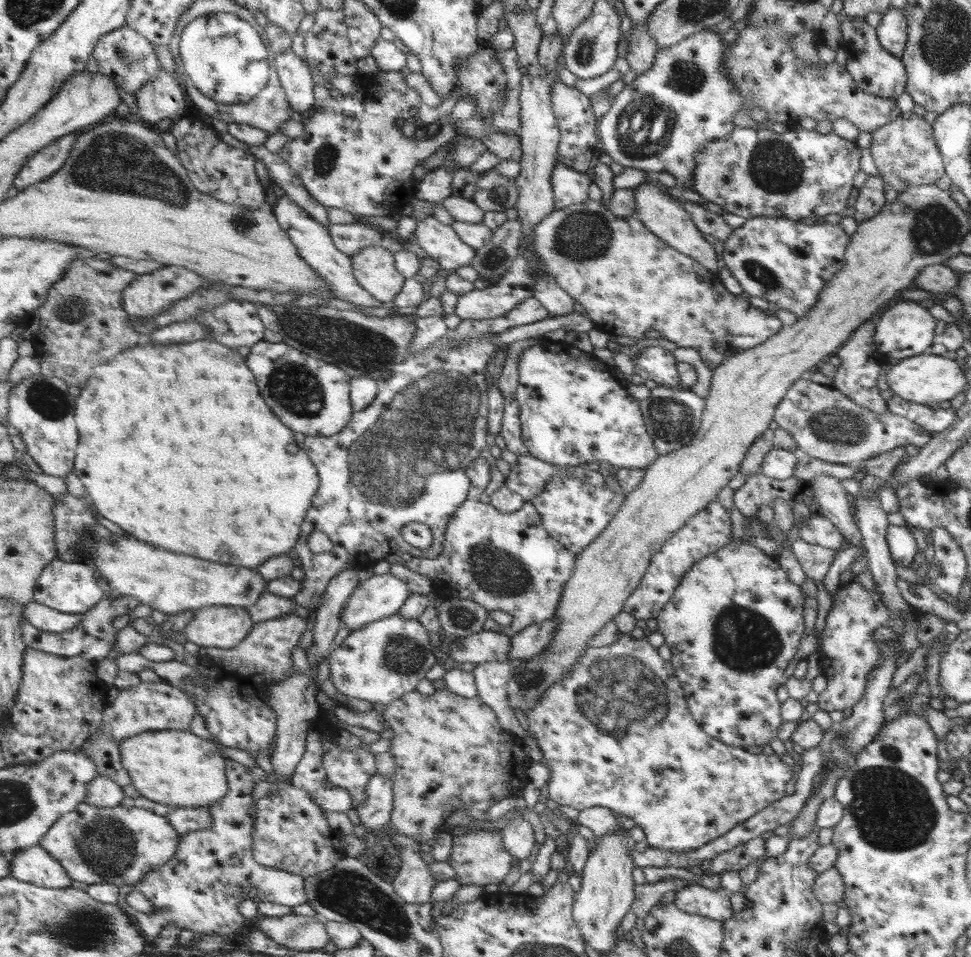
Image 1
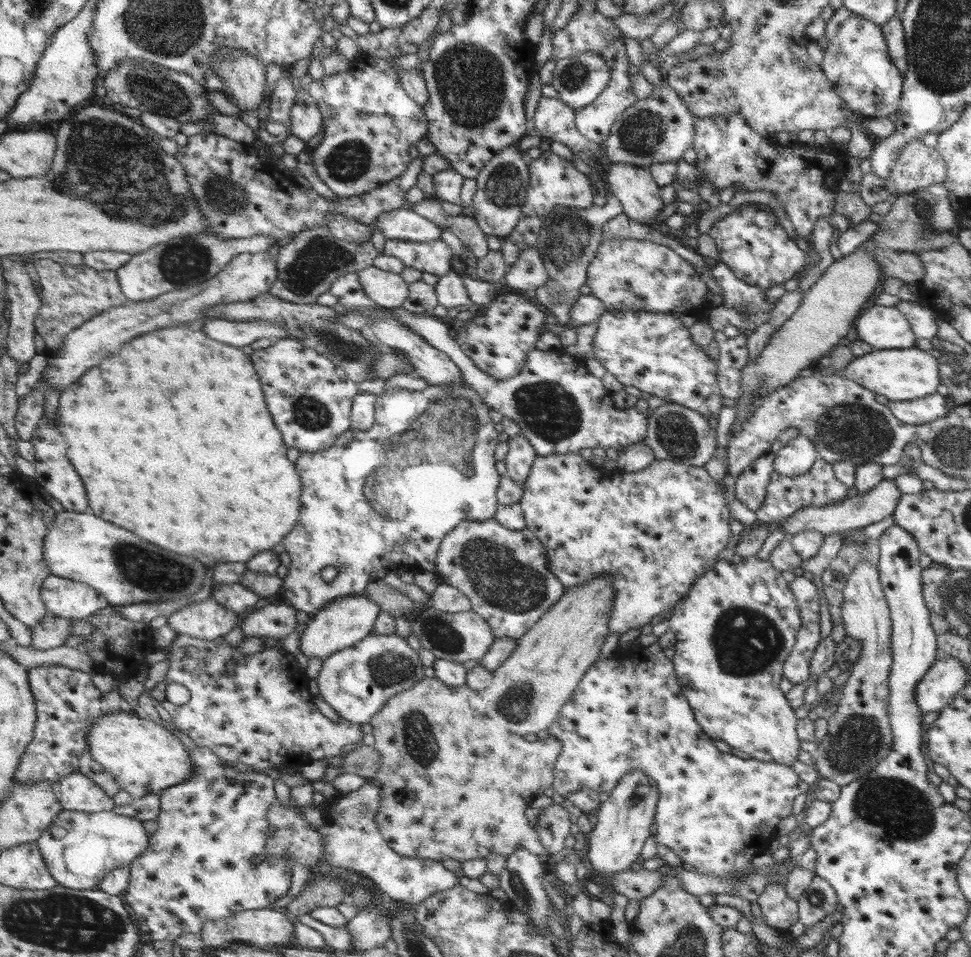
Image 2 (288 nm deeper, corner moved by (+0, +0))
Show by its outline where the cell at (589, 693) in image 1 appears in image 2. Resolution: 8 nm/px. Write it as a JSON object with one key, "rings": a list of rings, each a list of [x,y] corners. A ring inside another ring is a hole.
{"rings":[[[641,644],[629,646],[625,650],[615,650],[609,658],[599,658],[595,662],[595,666],[591,666],[587,670],[587,674],[581,678],[573,698],[567,702],[567,706],[563,706],[563,712],[559,716],[559,720],[549,728],[549,734],[557,740],[563,742],[563,754],[559,756],[557,768],[555,768],[555,784],[551,786],[561,798],[571,800],[573,794],[581,792],[581,790],[591,790],[595,794],[609,794],[615,790],[615,786],[619,784],[619,780],[631,772],[641,772],[647,778],[651,778],[655,782],[655,790],[657,790],[657,806],[655,806],[655,842],[667,846],[669,850],[675,852],[675,856],[683,862],[683,870],[693,870],[699,874],[715,874],[715,876],[729,876],[733,874],[731,870],[747,870],[751,866],[751,858],[755,854],[761,854],[769,842],[773,840],[773,836],[777,834],[777,822],[785,816],[791,814],[791,802],[799,796],[799,794],[807,794],[809,792],[809,784],[803,782],[795,770],[791,766],[783,766],[783,764],[775,764],[775,762],[761,762],[761,760],[741,760],[733,754],[723,754],[715,748],[715,740],[711,736],[707,736],[701,726],[695,722],[695,716],[691,712],[691,706],[687,704],[687,700],[681,696],[681,686],[677,684],[677,676],[673,670],[671,660],[665,658],[663,650],[657,644],[651,644],[649,648],[643,648]]]}

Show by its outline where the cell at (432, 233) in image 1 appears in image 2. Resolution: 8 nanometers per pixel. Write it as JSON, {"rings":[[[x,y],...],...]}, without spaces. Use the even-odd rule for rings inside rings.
{"rings":[[[413,208],[393,210],[387,214],[381,214],[377,228],[383,232],[385,238],[397,238],[407,242],[437,242],[443,240],[443,230],[433,220],[417,214]]]}

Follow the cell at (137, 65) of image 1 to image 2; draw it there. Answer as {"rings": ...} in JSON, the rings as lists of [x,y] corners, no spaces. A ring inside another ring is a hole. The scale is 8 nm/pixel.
{"rings":[[[123,60],[103,76],[105,98],[123,108],[135,108],[139,112],[173,116],[179,122],[197,122],[211,116],[215,110],[207,100],[207,88],[195,82],[191,76],[169,70],[165,66],[147,62],[147,60]]]}

